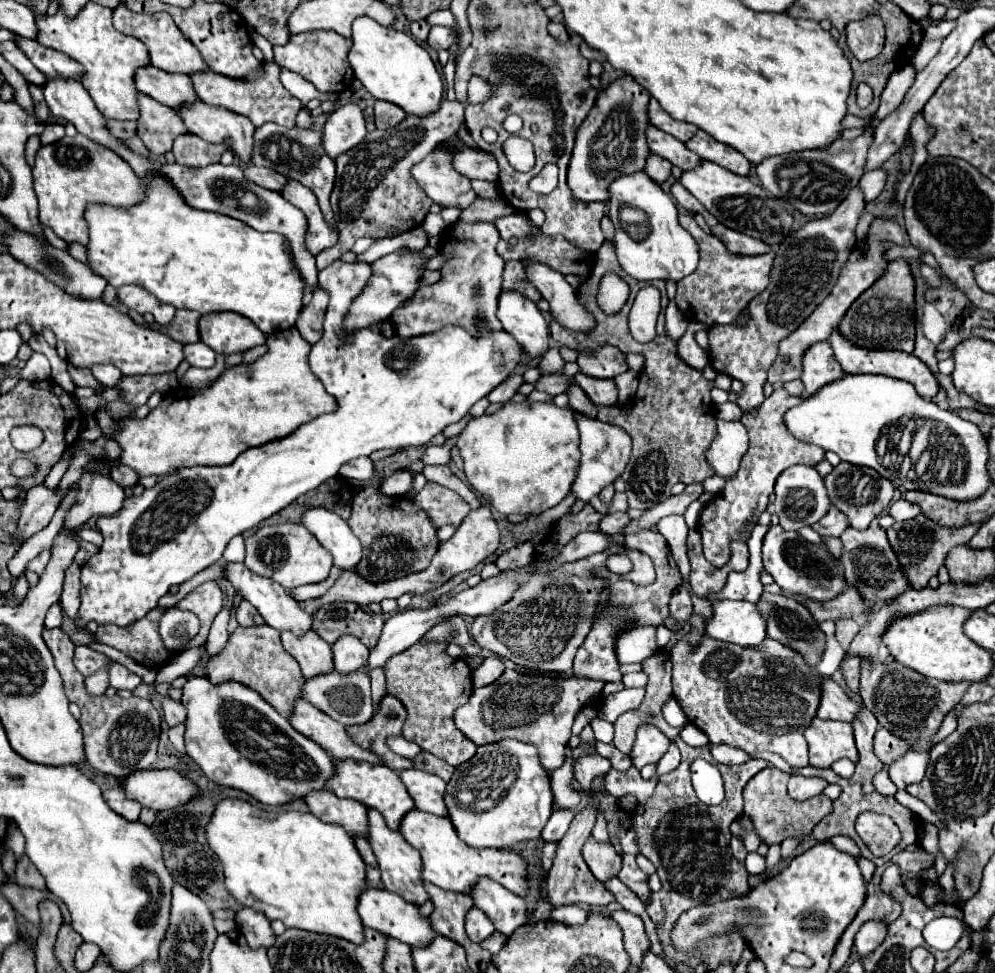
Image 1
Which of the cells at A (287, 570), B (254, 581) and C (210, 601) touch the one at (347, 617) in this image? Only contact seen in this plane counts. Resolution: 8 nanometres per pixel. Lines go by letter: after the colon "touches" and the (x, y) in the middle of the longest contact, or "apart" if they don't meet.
A: apart
B: touches (313, 622)
C: apart

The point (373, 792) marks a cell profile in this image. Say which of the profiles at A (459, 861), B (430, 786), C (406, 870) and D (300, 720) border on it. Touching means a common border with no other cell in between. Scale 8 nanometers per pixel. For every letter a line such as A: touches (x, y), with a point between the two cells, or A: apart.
A: touches (403, 817)
B: touches (407, 789)
C: touches (384, 819)
D: touches (360, 760)

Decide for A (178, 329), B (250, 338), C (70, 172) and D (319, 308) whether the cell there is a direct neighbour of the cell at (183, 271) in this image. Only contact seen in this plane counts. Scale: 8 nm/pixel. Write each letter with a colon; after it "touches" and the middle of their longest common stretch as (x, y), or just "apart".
A: touches (190, 309)
B: touches (240, 315)
C: touches (112, 207)
D: touches (298, 316)

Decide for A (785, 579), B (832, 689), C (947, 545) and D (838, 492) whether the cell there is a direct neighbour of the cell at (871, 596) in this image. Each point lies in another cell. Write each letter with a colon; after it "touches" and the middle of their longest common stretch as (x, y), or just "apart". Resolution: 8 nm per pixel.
A: touches (843, 571)
B: apart
C: touches (896, 559)
D: touches (864, 528)

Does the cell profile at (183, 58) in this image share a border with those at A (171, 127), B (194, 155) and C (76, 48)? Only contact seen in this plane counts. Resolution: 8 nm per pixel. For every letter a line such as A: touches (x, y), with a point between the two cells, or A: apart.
A: apart
B: apart
C: touches (132, 37)

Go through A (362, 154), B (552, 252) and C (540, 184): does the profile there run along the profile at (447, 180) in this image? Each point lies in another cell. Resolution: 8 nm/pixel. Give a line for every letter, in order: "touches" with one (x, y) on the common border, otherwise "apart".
A: touches (417, 163)
B: apart
C: apart

